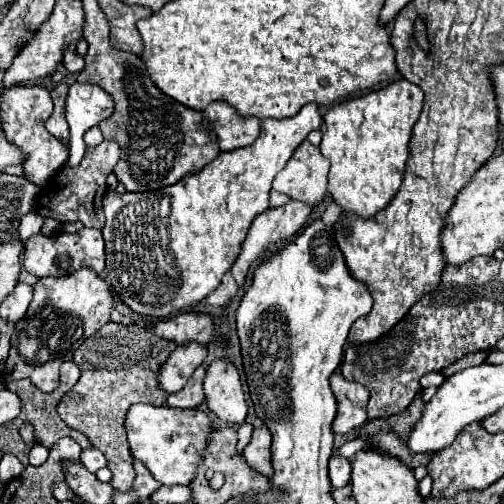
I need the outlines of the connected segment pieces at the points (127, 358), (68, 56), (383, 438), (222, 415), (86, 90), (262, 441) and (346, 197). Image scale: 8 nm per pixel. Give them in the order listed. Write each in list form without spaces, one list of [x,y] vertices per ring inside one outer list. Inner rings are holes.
[[[109,322],[73,352],[73,362],[79,366],[81,378],[73,390],[63,396],[57,412],[69,428],[85,434],[87,440],[105,454],[107,466],[113,472],[109,482],[115,490],[127,492],[135,478],[133,458],[123,428],[127,408],[139,402],[149,402],[153,406],[165,404],[167,392],[163,392],[157,384],[157,370],[175,346],[175,342],[155,336],[145,326]]]
[[[67,50],[67,52],[63,54],[63,66],[65,66],[65,70],[67,70],[67,72],[77,74],[77,72],[81,72],[81,70],[83,70],[85,60],[83,60],[83,56],[79,56],[77,52]]]
[[[415,398],[407,410],[401,414],[395,414],[391,418],[379,418],[369,420],[361,428],[361,434],[371,436],[371,448],[377,448],[381,452],[387,452],[391,456],[401,458],[407,466],[417,468],[421,464],[427,464],[431,460],[431,454],[417,454],[413,456],[407,450],[407,434],[411,432],[411,426],[419,420],[419,414],[423,410],[423,400]]]
[[[215,360],[203,380],[207,408],[227,424],[241,424],[247,416],[247,402],[237,368],[227,360]]]
[[[73,82],[69,86],[65,100],[65,118],[71,128],[71,142],[69,142],[71,166],[81,162],[83,152],[79,150],[79,146],[83,142],[83,134],[111,114],[113,114],[113,100],[107,92],[103,92],[103,88],[81,82]]]
[[[267,426],[255,428],[253,430],[253,438],[247,444],[247,448],[243,450],[243,458],[245,462],[255,468],[257,472],[261,472],[263,476],[271,476],[273,468],[271,468],[271,432]]]
[[[399,78],[381,90],[343,100],[327,110],[319,148],[331,162],[329,192],[343,210],[371,218],[391,202],[403,180],[409,154],[407,144],[411,140],[411,130],[419,120],[421,106],[421,88]]]

